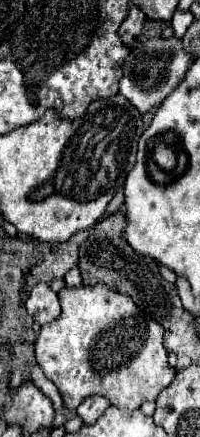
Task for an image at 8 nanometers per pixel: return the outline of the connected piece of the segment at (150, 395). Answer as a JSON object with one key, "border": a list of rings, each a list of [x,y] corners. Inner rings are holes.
{"border":[[[106,285],[78,289],[64,287],[58,297],[62,315],[54,323],[42,327],[36,339],[36,361],[44,375],[56,385],[68,409],[76,409],[88,395],[98,393],[106,395],[118,409],[136,411],[144,401],[156,401],[158,393],[174,381],[176,371],[168,365],[166,349],[162,343],[164,327],[158,321],[144,317],[140,309],[134,307],[130,297],[116,293]]]}

